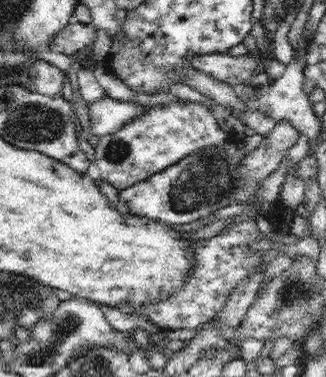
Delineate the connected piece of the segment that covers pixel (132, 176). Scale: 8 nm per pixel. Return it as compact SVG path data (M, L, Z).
M180 101L171 105L155 105L148 114L134 119L118 132L99 138L98 144L93 147L94 172L102 181L108 181L119 190L124 190L178 162L186 154L202 146L222 144L229 139L230 136L218 128L210 111L200 104Z

